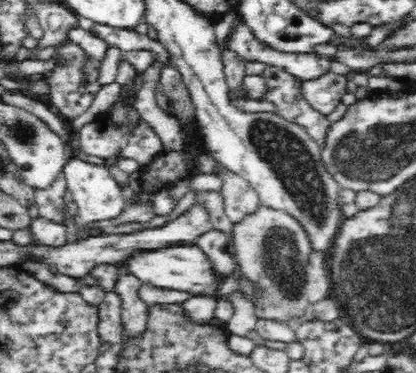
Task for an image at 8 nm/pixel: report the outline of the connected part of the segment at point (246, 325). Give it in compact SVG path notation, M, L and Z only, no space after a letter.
M228 297L231 301L235 312L230 320L226 323L226 328L231 334L242 335L251 339L256 346L264 346L272 349L278 347L280 350L286 349L286 342L273 341L272 339L266 339L257 330L258 318L255 314L254 305L248 301L244 301L244 298Z

